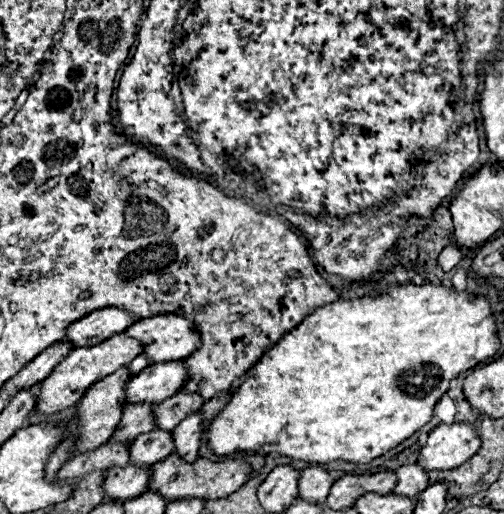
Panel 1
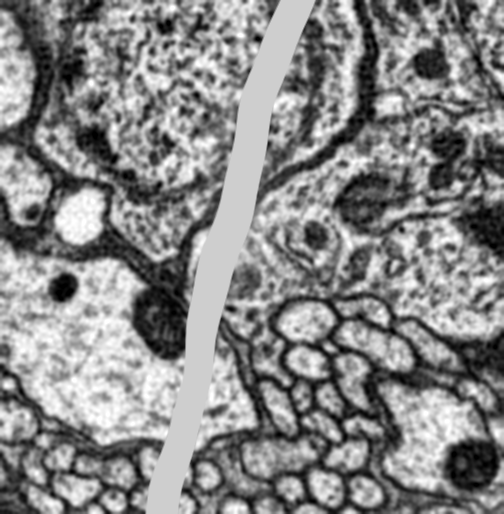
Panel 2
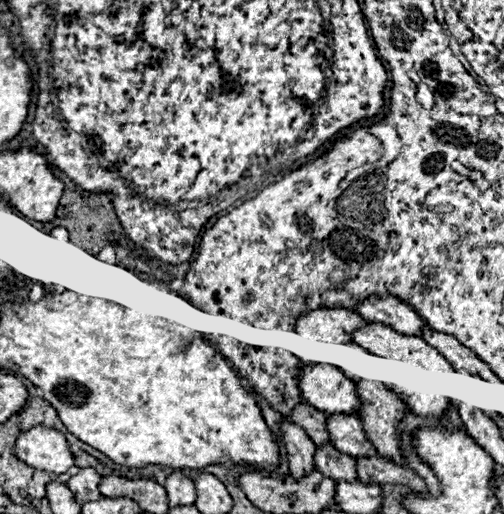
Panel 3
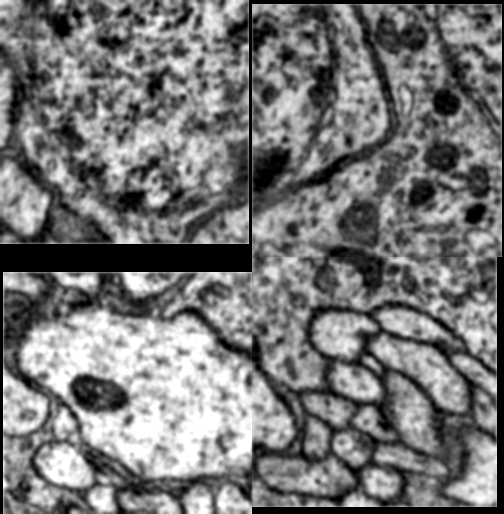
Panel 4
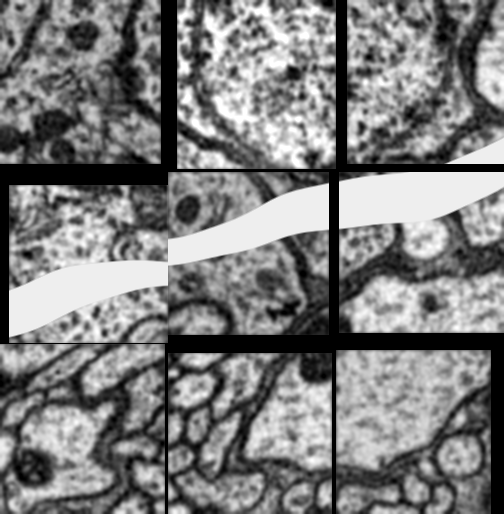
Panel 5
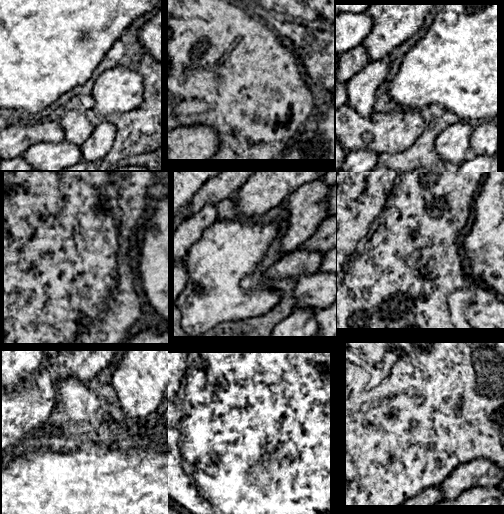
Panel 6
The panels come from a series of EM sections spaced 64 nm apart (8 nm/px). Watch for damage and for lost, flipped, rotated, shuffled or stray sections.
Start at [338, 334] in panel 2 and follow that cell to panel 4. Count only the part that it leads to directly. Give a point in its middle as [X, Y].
[429, 370]

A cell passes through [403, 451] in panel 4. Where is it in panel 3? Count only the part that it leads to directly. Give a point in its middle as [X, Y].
[372, 471]

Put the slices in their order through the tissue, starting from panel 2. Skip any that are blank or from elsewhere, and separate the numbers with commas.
2, 5, 6, 3, 1, 4

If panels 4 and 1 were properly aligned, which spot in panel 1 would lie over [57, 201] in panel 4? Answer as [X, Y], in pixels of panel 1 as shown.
[443, 215]

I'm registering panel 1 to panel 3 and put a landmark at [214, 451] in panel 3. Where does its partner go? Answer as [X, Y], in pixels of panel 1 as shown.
[284, 440]

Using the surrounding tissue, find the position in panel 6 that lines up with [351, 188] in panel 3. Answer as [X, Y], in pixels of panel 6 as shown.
[503, 364]

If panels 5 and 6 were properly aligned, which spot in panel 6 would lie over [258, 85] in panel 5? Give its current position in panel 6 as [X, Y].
[250, 463]

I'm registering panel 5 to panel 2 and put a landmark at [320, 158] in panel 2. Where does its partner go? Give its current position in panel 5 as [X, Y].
[196, 136]

